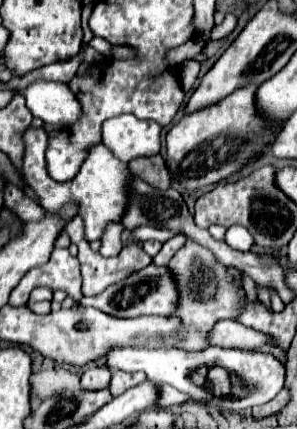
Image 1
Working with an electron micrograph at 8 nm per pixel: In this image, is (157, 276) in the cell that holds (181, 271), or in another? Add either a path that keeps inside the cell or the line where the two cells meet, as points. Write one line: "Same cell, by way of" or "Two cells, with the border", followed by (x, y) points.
Two cells, with the border (168, 266), (171, 278), (174, 279), (175, 290), (178, 294), (177, 308), (175, 308), (175, 311), (171, 314), (171, 316)

